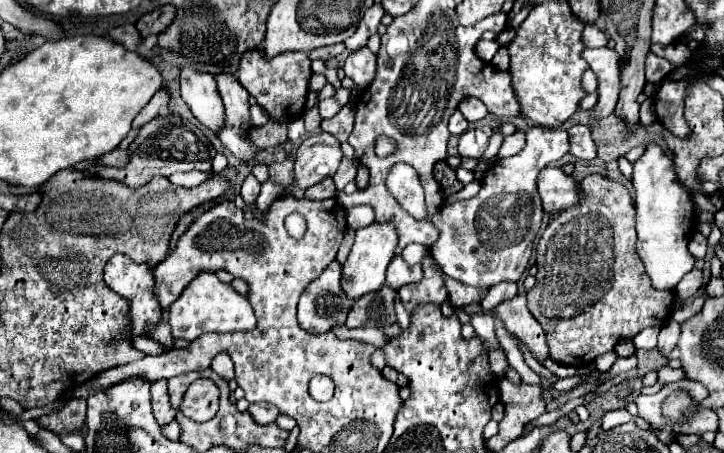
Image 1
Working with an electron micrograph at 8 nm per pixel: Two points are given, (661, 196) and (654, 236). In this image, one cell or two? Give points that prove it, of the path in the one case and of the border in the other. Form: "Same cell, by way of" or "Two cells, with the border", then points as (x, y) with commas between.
Same cell, by way of (668, 216)

